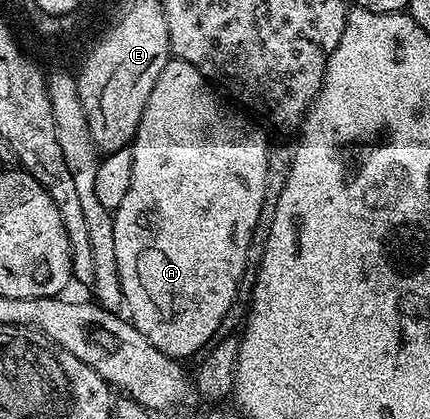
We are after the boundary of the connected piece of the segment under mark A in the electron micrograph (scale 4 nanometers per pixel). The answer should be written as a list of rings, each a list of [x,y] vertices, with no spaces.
[[[174,56],[167,61],[165,68],[161,68],[161,76],[157,76],[157,84],[153,84],[134,141],[129,146],[133,156],[133,180],[129,184],[129,192],[125,192],[125,200],[121,200],[119,207],[113,211],[117,272],[120,274],[123,305],[129,315],[129,321],[137,328],[137,332],[141,332],[141,336],[145,336],[145,340],[149,340],[149,344],[153,344],[153,348],[176,360],[187,360],[190,354],[198,355],[216,337],[217,328],[220,327],[225,312],[240,297],[239,285],[242,284],[243,273],[247,270],[251,237],[259,226],[259,217],[262,216],[263,205],[267,202],[267,138],[263,135],[264,127],[254,126],[246,113],[240,112],[234,105],[226,106],[215,93],[216,87],[201,71],[193,68],[193,64]]]

